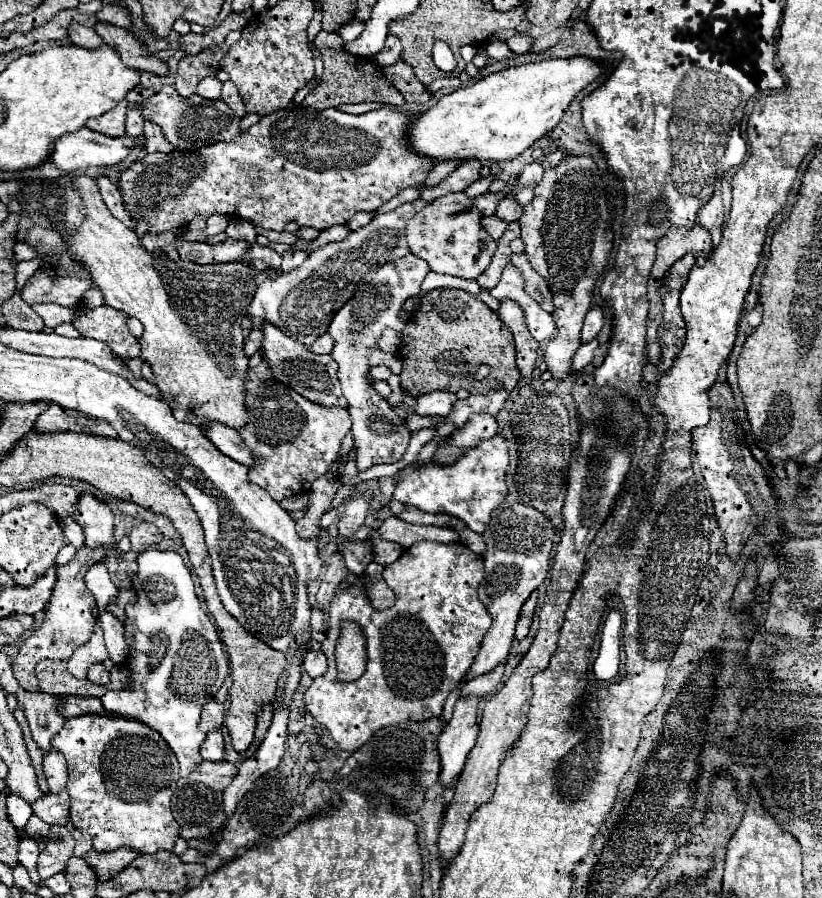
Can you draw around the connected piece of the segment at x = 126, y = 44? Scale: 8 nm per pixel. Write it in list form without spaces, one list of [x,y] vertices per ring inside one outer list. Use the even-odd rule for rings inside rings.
[[[95,23],[93,29],[99,33],[99,37],[107,43],[113,45],[121,59],[131,67],[131,69],[139,69],[139,71],[147,71],[153,73],[157,77],[167,77],[169,75],[169,67],[157,59],[153,53],[147,51],[147,47],[127,29],[115,27],[111,23]]]

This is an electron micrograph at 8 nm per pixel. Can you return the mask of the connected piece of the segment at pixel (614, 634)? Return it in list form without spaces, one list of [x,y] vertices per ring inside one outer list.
[[[609,611],[603,623],[601,635],[601,651],[593,667],[593,675],[601,681],[613,679],[619,675],[619,629],[621,629],[621,615],[619,611]]]

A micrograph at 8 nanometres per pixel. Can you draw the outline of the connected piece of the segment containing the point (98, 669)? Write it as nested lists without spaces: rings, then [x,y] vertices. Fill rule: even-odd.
[[[91,665],[87,669],[87,679],[95,685],[107,685],[109,683],[109,673],[105,671],[103,665]]]

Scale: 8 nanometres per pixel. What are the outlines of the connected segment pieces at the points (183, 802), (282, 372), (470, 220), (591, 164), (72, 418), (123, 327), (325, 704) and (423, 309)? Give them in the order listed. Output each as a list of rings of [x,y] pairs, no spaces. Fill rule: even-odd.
[[[201,761],[197,769],[185,777],[179,779],[177,789],[171,800],[171,810],[176,821],[179,822],[179,835],[183,839],[199,839],[209,833],[215,833],[225,823],[225,813],[221,809],[221,793],[223,789],[233,781],[237,775],[237,765],[229,761]]]
[[[267,321],[261,325],[261,331],[263,331],[263,341],[261,341],[263,359],[269,361],[269,367],[277,381],[289,385],[305,399],[319,403],[323,407],[347,407],[347,401],[341,393],[341,385],[337,379],[337,363],[333,361],[331,355],[313,355],[311,351],[307,351],[305,345],[287,337]]]
[[[449,193],[435,199],[407,221],[405,239],[411,253],[427,261],[431,271],[461,279],[479,279],[479,275],[489,267],[491,257],[497,249],[497,243],[481,227],[481,217],[483,215],[475,207],[471,197],[467,197],[465,193]]]
[[[589,155],[563,159],[557,167],[547,169],[535,187],[533,201],[525,207],[519,225],[525,253],[531,267],[547,279],[555,301],[557,335],[545,347],[547,369],[553,377],[567,379],[571,357],[581,347],[581,325],[593,303],[593,289],[607,267],[613,247],[611,207],[607,189],[597,163]]]
[[[51,403],[47,411],[43,411],[37,421],[35,429],[39,431],[75,431],[75,433],[87,433],[87,435],[105,435],[105,437],[117,437],[111,423],[89,417],[87,413],[65,409],[57,403]]]
[[[109,305],[97,309],[83,309],[75,319],[75,329],[81,337],[103,341],[117,355],[139,357],[139,341],[129,333],[129,315]]]
[[[417,541],[401,553],[401,557],[383,569],[383,581],[395,593],[395,605],[389,609],[373,609],[365,594],[367,580],[355,580],[345,591],[333,595],[333,605],[327,611],[327,639],[321,643],[321,651],[327,657],[327,673],[317,677],[305,691],[305,707],[317,723],[329,729],[333,741],[343,751],[357,751],[371,735],[383,727],[397,725],[401,721],[427,721],[439,717],[445,697],[457,687],[457,683],[471,669],[483,635],[491,627],[491,617],[477,597],[477,587],[483,577],[483,557],[475,555],[463,543],[437,543]],[[343,619],[355,621],[367,637],[367,671],[353,683],[337,679],[335,669],[335,645],[339,637],[339,623]]]
[[[433,289],[421,297],[419,311],[413,311],[409,321],[405,323],[403,341],[397,349],[397,355],[403,365],[403,371],[399,375],[401,389],[413,397],[433,391],[457,393],[459,389],[467,389],[469,393],[489,393],[499,389],[501,385],[507,387],[507,391],[513,391],[521,377],[519,369],[515,369],[515,345],[509,327],[479,297],[461,289]],[[481,363],[487,363],[491,367],[491,373],[487,379],[475,381],[473,375]]]

